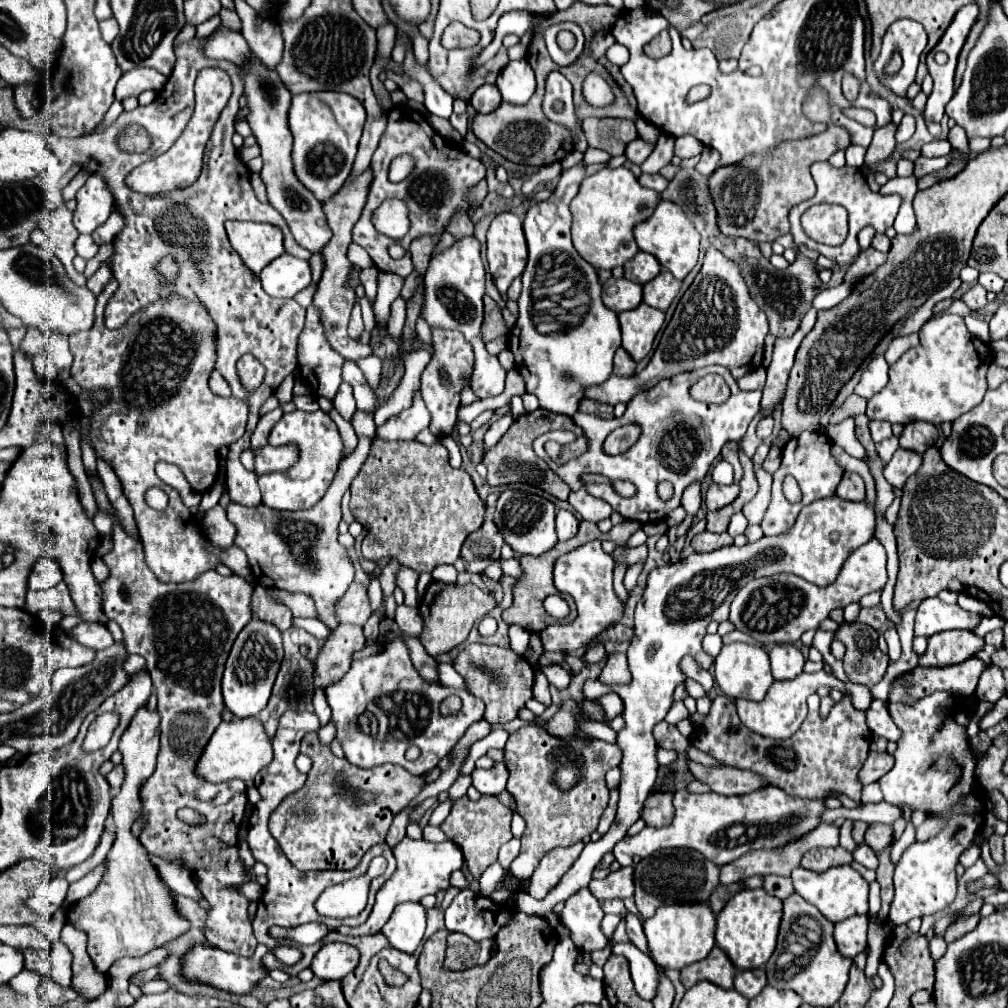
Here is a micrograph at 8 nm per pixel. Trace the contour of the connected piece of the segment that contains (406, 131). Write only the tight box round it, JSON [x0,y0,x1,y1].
[352,106,486,278]

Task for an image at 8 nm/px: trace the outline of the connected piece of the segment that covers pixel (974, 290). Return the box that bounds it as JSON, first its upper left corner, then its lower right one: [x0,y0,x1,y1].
[962,284,986,310]

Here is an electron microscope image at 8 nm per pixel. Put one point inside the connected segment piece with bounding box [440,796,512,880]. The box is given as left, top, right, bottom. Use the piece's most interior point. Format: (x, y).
(479, 828)

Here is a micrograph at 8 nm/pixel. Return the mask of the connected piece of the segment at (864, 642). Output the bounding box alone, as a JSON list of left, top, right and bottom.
[836,622,888,686]

